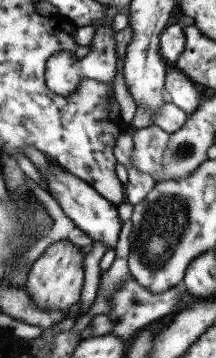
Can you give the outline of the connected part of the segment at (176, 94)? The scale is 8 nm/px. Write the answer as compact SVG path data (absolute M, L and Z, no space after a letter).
M170 64L164 74L164 89L169 94L170 102L184 113L193 112L200 104L195 84Z

